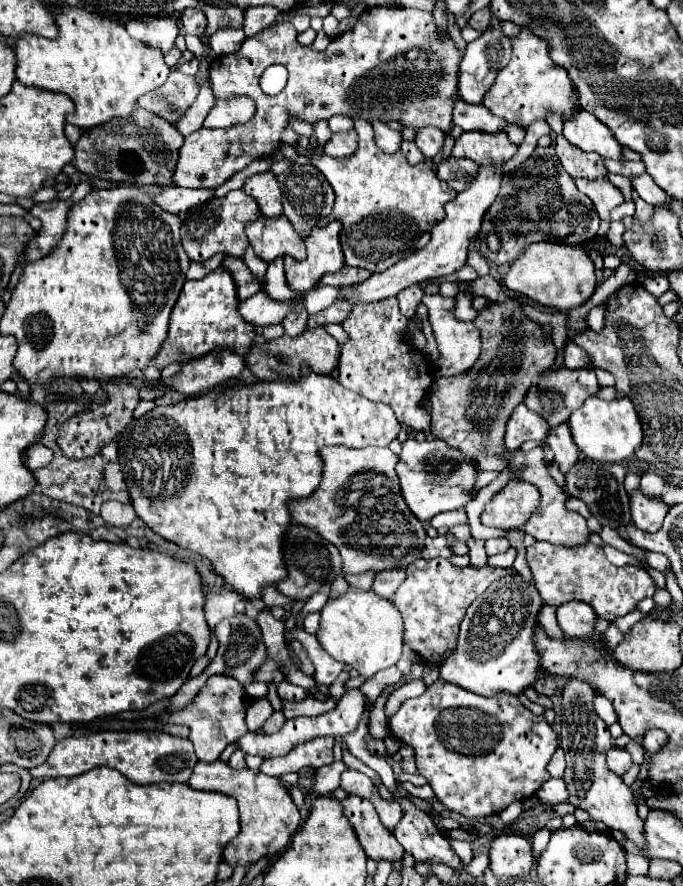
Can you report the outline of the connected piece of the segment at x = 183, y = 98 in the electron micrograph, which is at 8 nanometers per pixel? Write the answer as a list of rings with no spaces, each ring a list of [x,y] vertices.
[[[179,69],[171,71],[167,83],[139,97],[139,107],[163,117],[169,123],[179,121],[179,117],[191,107],[197,97],[197,81],[191,75],[181,73]]]

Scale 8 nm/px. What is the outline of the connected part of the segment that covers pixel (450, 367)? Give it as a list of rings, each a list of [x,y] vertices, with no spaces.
[[[425,295],[422,302],[429,309],[429,323],[433,327],[435,341],[439,343],[441,357],[435,365],[435,375],[457,375],[465,373],[475,365],[475,359],[481,353],[481,341],[479,341],[479,329],[471,321],[459,321],[455,319],[455,299],[436,295]]]

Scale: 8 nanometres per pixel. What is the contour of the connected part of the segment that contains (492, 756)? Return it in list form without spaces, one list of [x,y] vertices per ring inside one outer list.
[[[445,681],[431,683],[423,695],[407,699],[389,721],[395,739],[415,749],[417,771],[429,781],[435,797],[451,811],[471,819],[487,819],[501,813],[513,801],[523,801],[549,779],[547,763],[559,747],[559,735],[543,719],[531,713],[515,695],[481,697]]]

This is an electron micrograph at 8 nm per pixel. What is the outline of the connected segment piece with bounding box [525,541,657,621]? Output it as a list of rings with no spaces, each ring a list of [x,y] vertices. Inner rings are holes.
[[[537,541],[535,545],[527,547],[527,565],[535,575],[537,589],[549,605],[561,605],[567,601],[585,601],[595,609],[595,613],[607,621],[627,615],[635,609],[635,605],[645,599],[653,597],[657,585],[649,577],[645,569],[637,567],[615,567],[607,561],[601,547],[593,543],[585,543],[579,549],[565,549],[553,547],[551,543]]]

